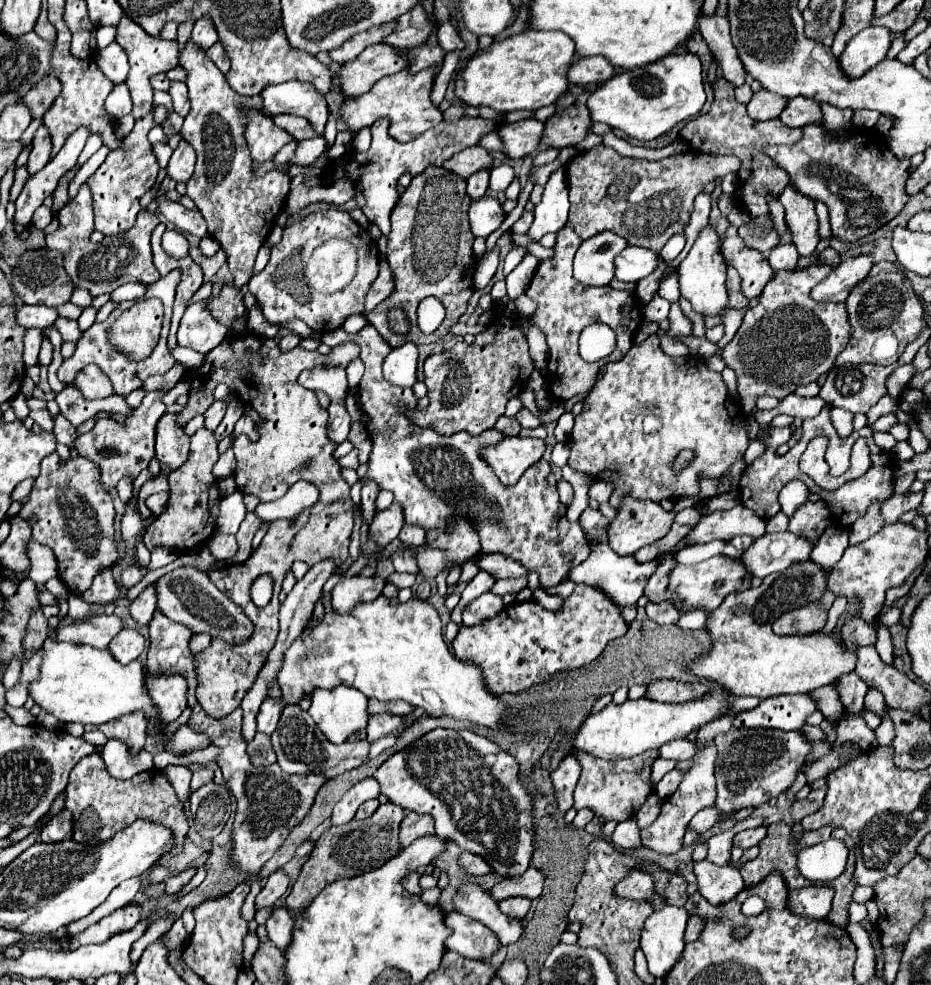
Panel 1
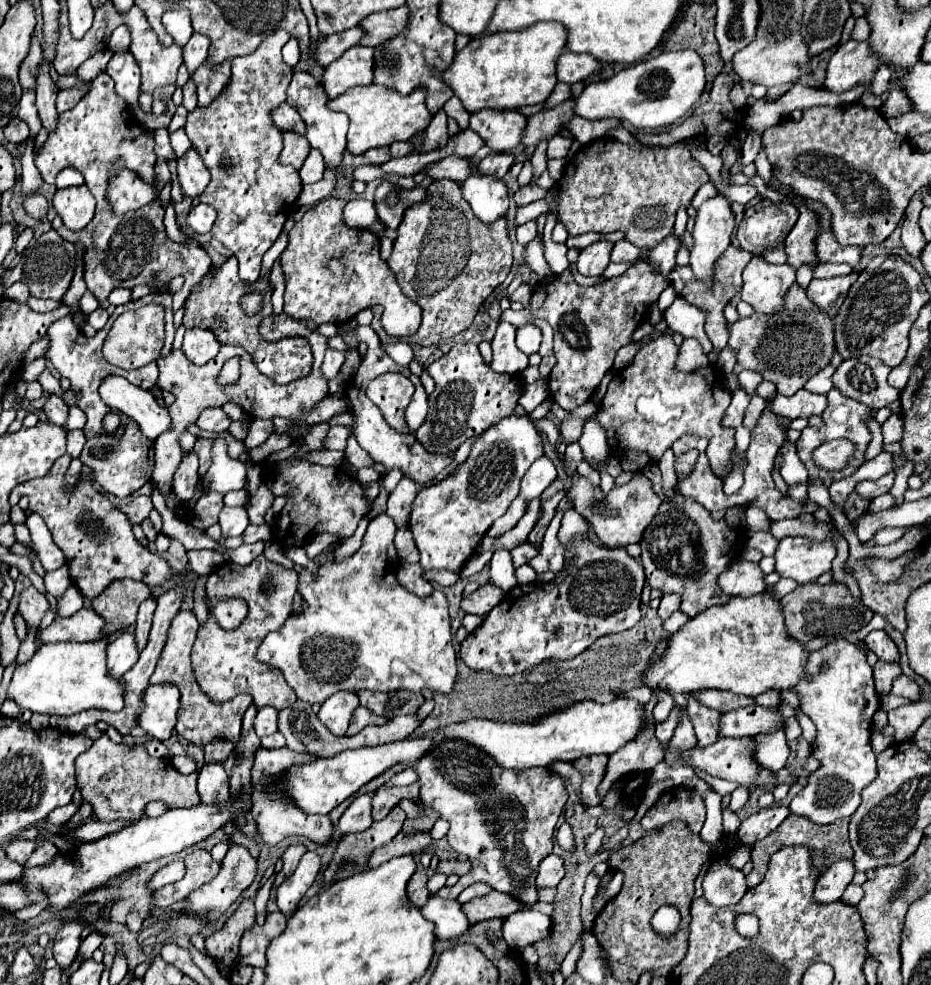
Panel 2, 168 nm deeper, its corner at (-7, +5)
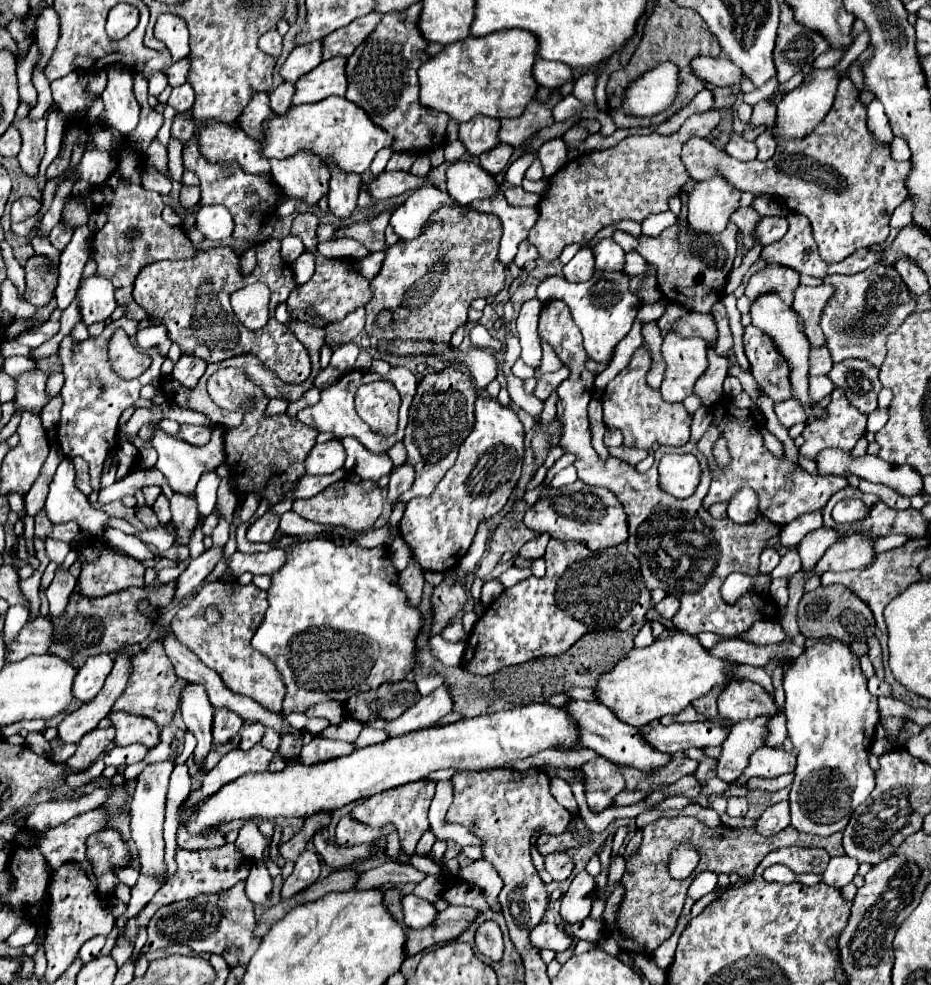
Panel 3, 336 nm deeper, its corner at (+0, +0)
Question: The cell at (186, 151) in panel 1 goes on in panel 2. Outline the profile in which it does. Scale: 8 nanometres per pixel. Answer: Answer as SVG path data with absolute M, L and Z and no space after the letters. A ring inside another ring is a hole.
M191 147L181 159L177 159L177 179L183 187L183 193L189 197L197 197L199 193L203 193L209 183L209 173L199 159L199 153L195 151L197 149Z

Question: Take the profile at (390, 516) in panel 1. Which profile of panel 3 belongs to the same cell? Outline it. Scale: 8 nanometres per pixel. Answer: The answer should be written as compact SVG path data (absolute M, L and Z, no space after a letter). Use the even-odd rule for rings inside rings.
M404 462L400 466L394 466L390 472L390 484L388 484L388 502L394 504L394 500L412 486L414 482L414 468L412 464Z

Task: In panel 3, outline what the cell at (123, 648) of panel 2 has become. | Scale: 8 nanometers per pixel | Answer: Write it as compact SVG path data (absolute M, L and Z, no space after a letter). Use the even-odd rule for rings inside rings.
M98 654L96 658L88 658L88 662L74 676L72 696L78 702L92 700L100 692L112 666L114 666L114 660L110 654Z

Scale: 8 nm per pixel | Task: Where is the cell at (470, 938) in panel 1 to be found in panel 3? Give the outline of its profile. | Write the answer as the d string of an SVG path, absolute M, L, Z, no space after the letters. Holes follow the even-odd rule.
M406 894L402 898L402 912L404 912L404 924L410 928L424 928L432 918L436 916L436 908L414 894Z

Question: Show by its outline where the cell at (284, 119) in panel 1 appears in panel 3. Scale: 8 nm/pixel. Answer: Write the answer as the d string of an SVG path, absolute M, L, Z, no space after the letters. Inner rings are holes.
M258 92L252 96L252 100L246 104L246 108L236 118L236 124L240 130L244 130L250 138L260 138L260 122L264 118L272 118L272 110L268 110L268 94Z

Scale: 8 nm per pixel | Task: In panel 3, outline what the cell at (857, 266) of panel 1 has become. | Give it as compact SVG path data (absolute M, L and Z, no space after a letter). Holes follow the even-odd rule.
M820 284L820 286L814 286L814 288L798 286L794 290L792 308L800 314L806 338L808 338L810 346L814 346L814 348L820 348L820 346L826 344L818 320L820 320L820 310L824 310L824 302L832 296L832 292L834 290L828 284Z

